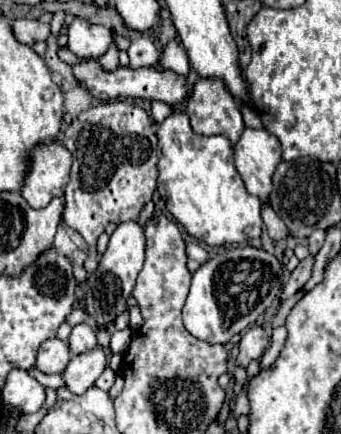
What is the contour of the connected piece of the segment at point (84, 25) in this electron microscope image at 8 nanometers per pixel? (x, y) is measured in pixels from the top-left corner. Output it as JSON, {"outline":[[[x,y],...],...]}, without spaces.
{"outline":[[[74,17],[68,25],[68,49],[80,59],[102,57],[112,43],[112,31],[102,25],[92,25],[82,17]]]}

